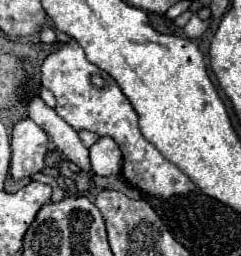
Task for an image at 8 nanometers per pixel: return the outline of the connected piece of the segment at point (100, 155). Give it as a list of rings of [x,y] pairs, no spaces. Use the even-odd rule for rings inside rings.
[[[102,137],[98,143],[90,147],[90,161],[92,161],[92,173],[108,177],[116,175],[120,171],[120,149],[110,137]]]

